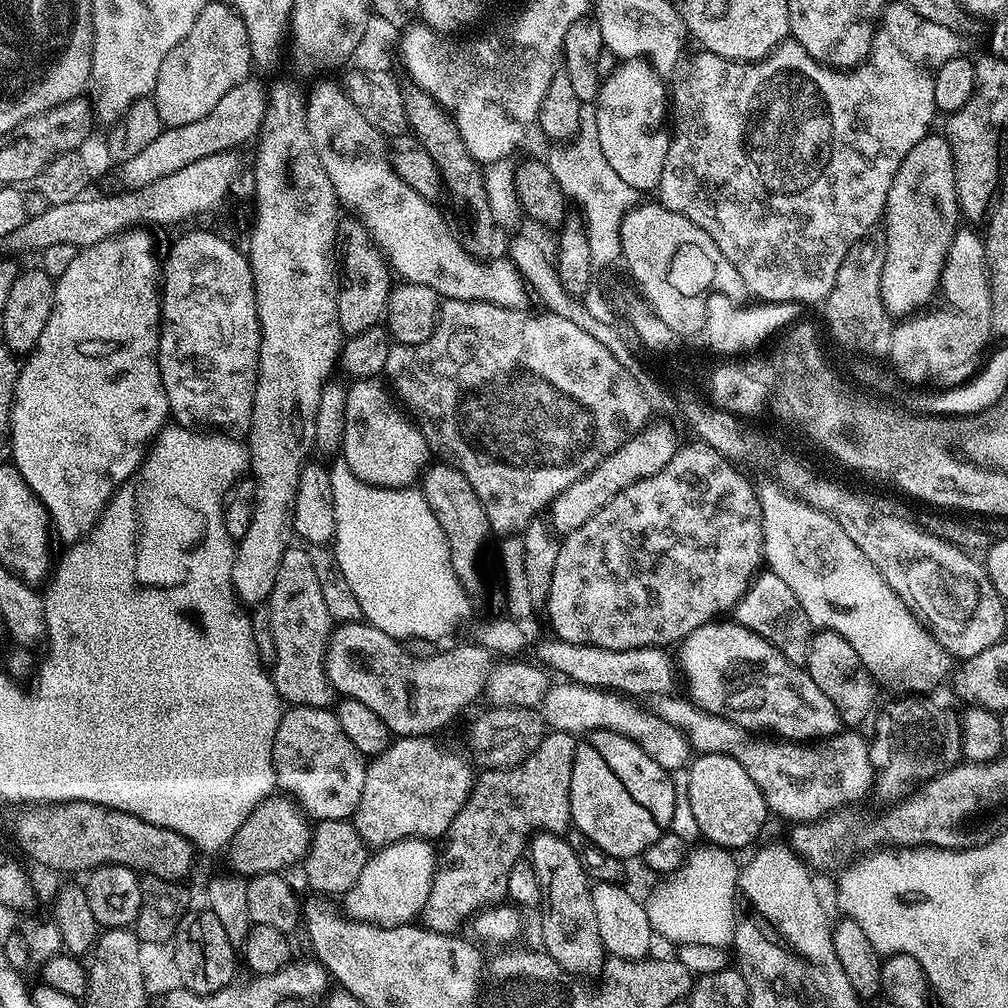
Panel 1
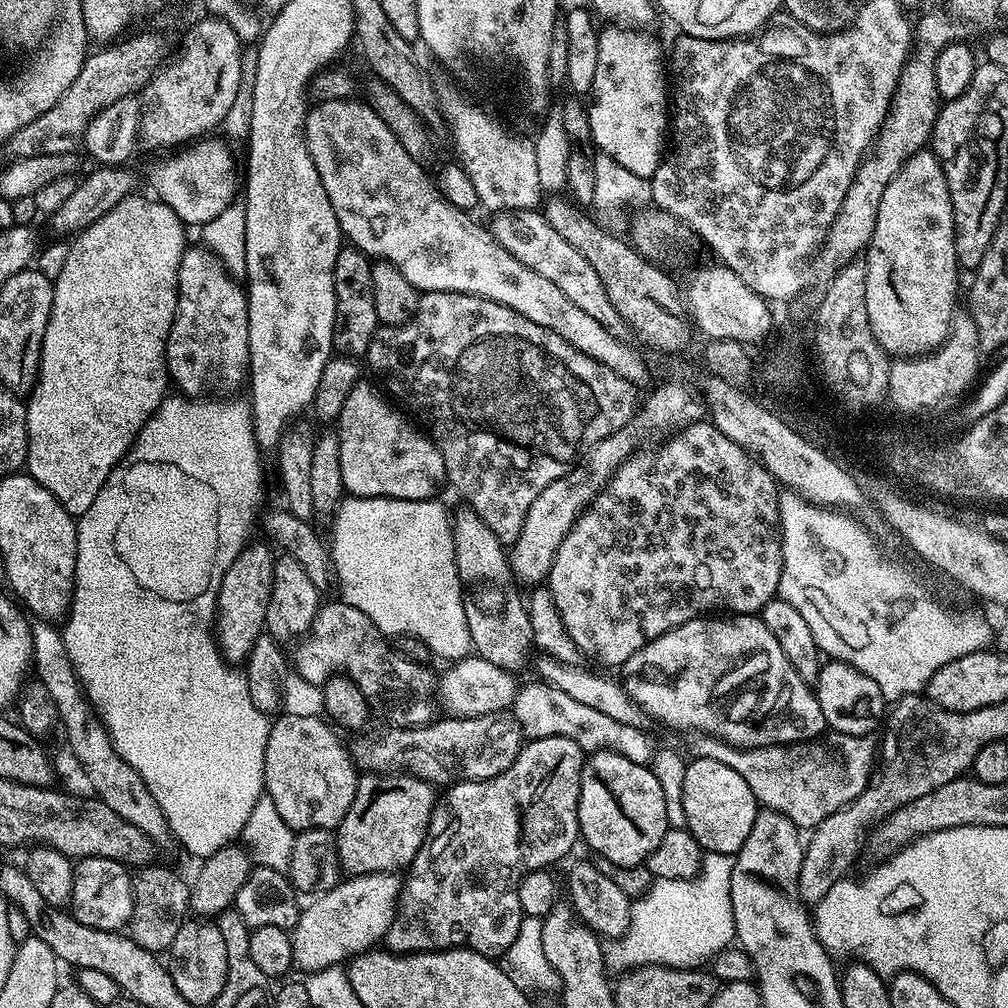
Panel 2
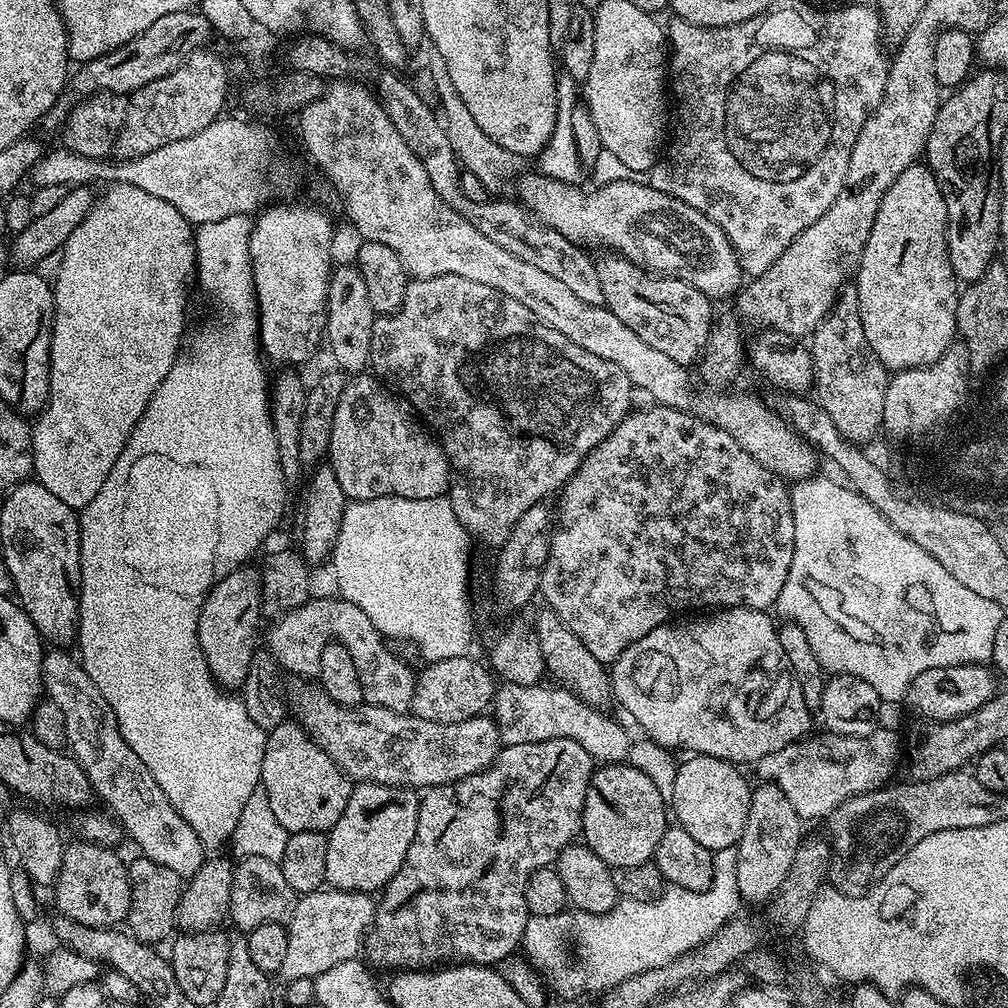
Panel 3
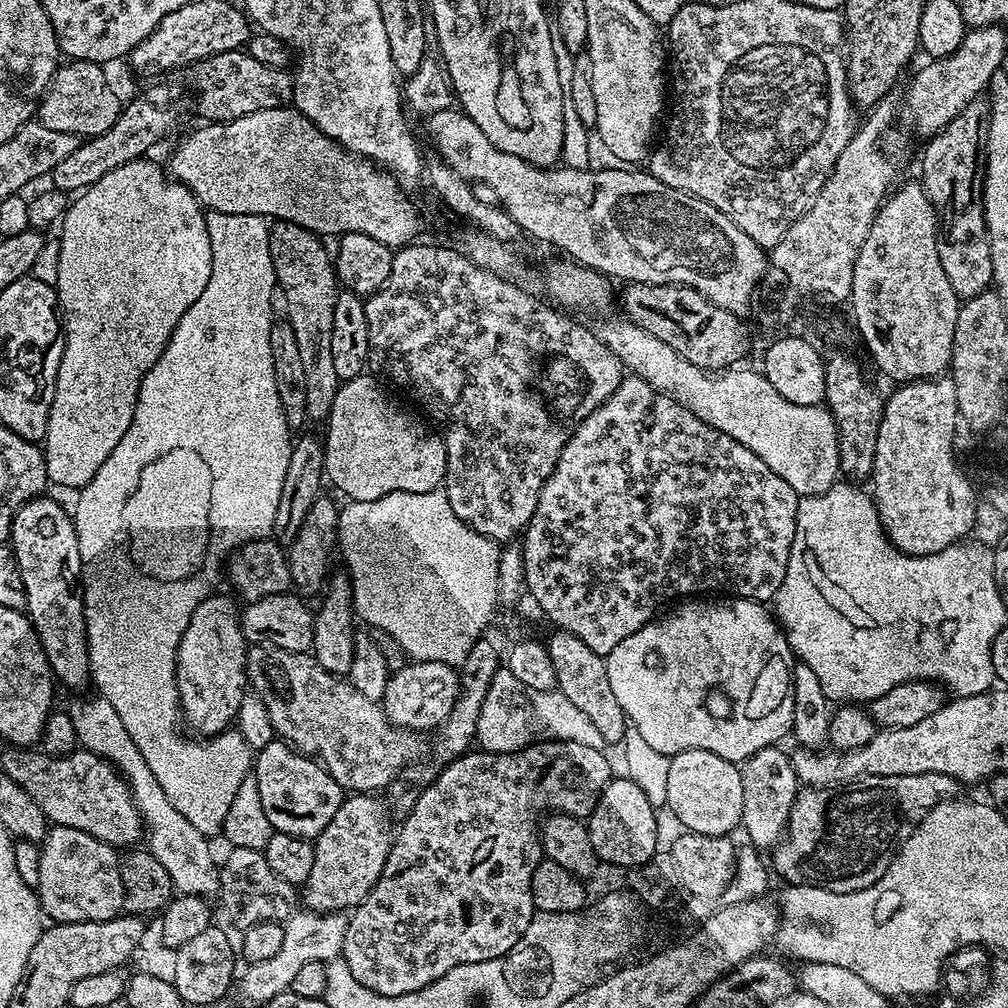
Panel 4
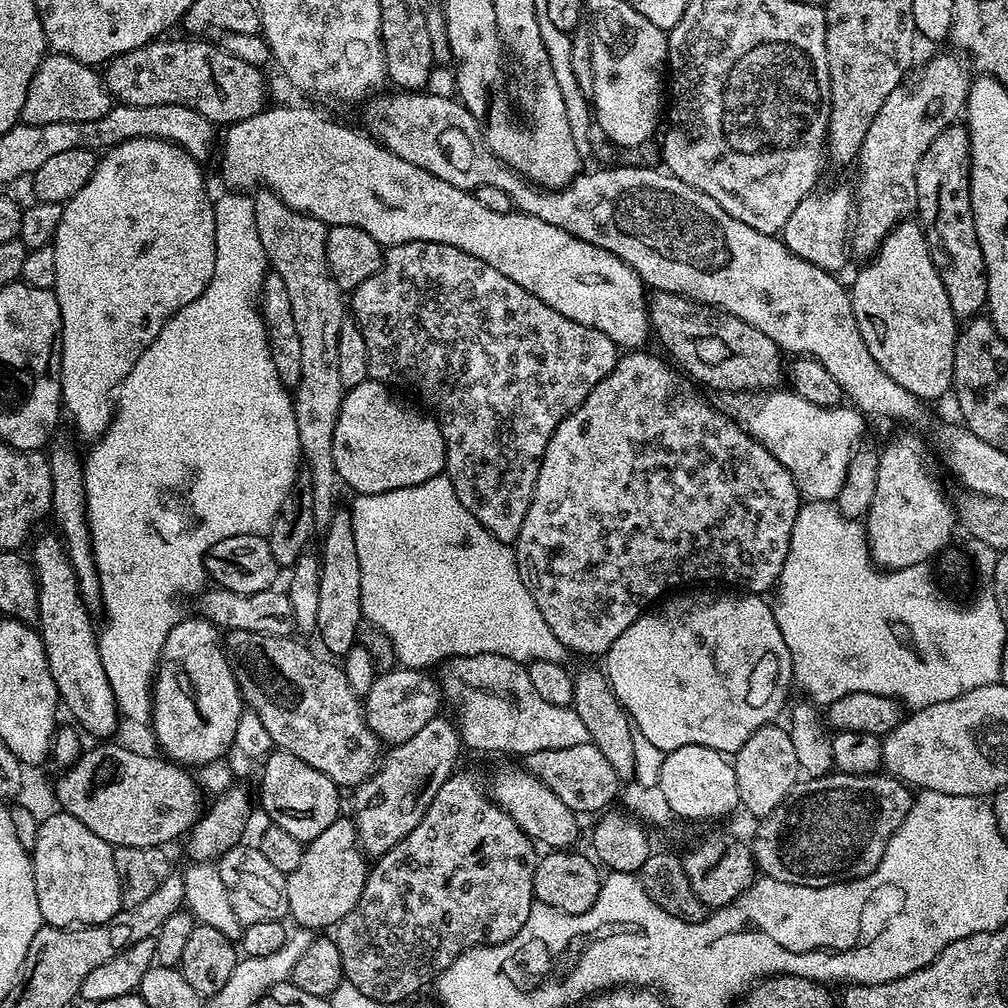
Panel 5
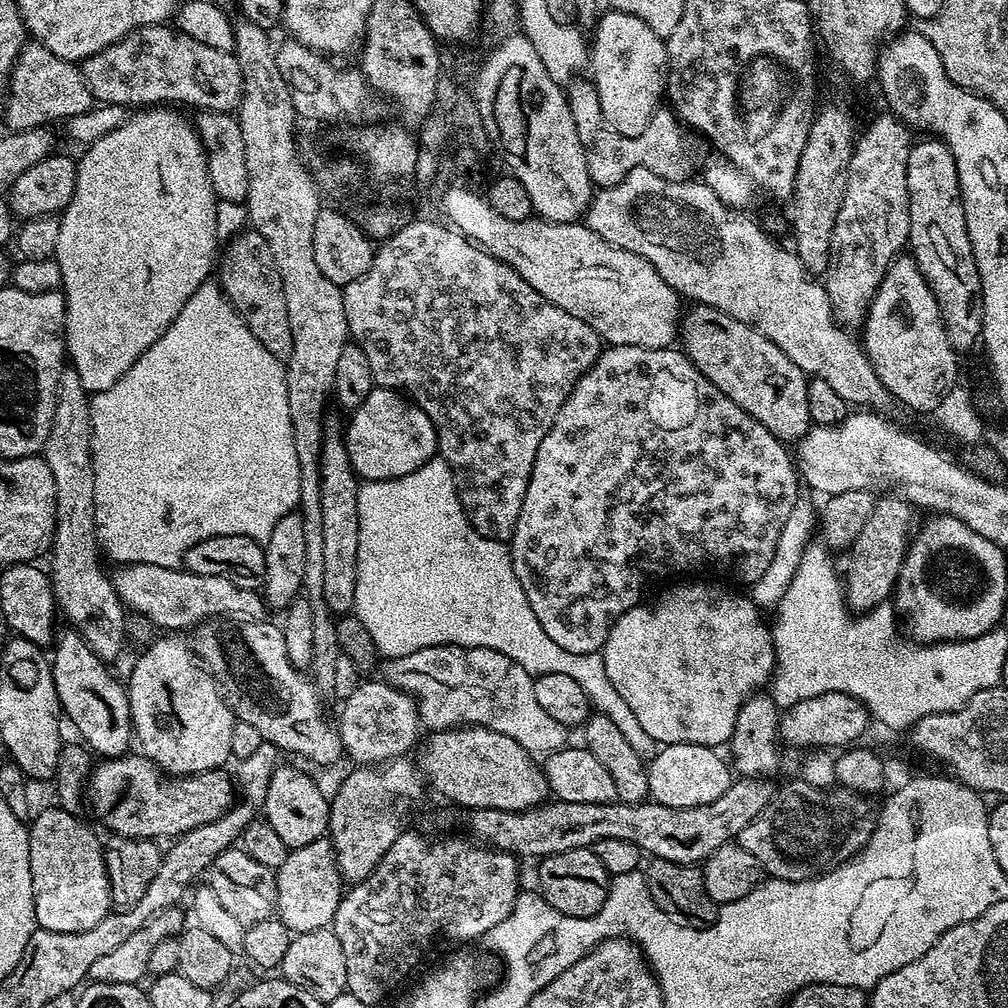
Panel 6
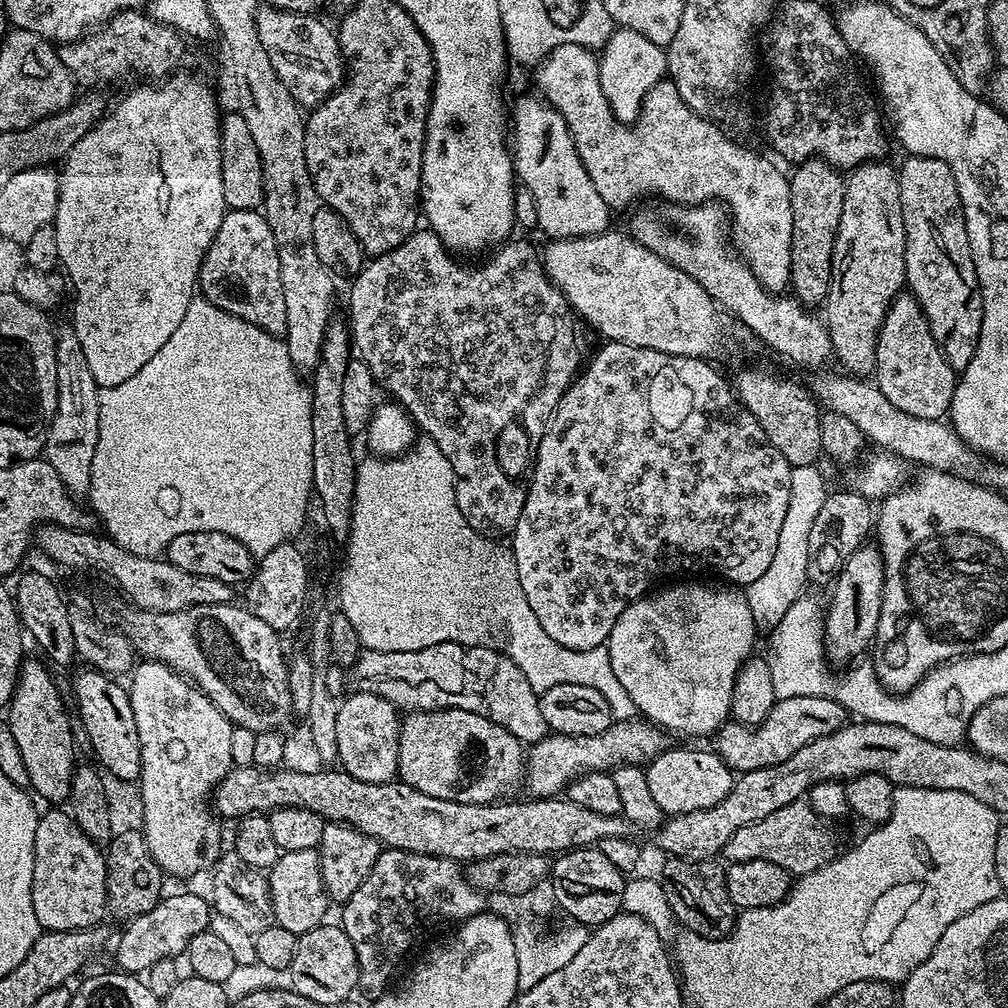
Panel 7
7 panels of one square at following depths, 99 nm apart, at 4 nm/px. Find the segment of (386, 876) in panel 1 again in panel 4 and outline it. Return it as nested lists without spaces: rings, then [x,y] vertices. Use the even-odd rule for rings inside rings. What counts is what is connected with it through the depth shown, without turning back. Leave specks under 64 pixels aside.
[[[307,910],[293,911],[284,924],[282,947],[274,958],[266,958],[266,962],[247,965],[238,980],[240,992],[248,1004],[263,1006],[267,1000],[278,994],[289,991],[297,977],[298,970],[310,962],[327,965],[328,961],[335,960],[343,953],[344,939],[348,916],[339,912],[310,912]]]

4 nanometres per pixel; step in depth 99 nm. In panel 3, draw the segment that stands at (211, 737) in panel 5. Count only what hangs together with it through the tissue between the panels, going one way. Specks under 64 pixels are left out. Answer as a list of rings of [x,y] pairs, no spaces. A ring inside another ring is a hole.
[[[252,566],[236,568],[208,591],[198,618],[198,642],[213,680],[225,690],[243,689],[250,662],[258,650],[256,627],[260,624],[260,573]]]

